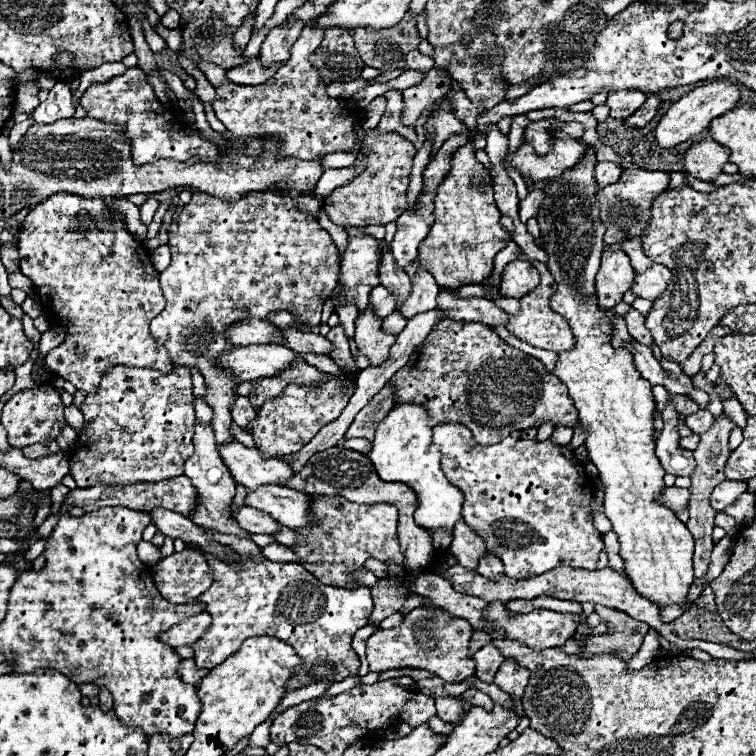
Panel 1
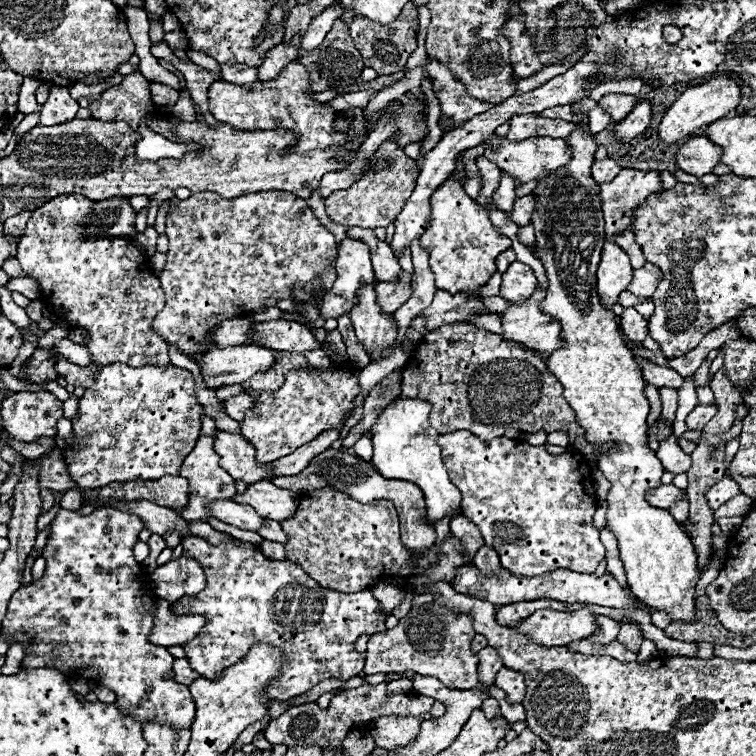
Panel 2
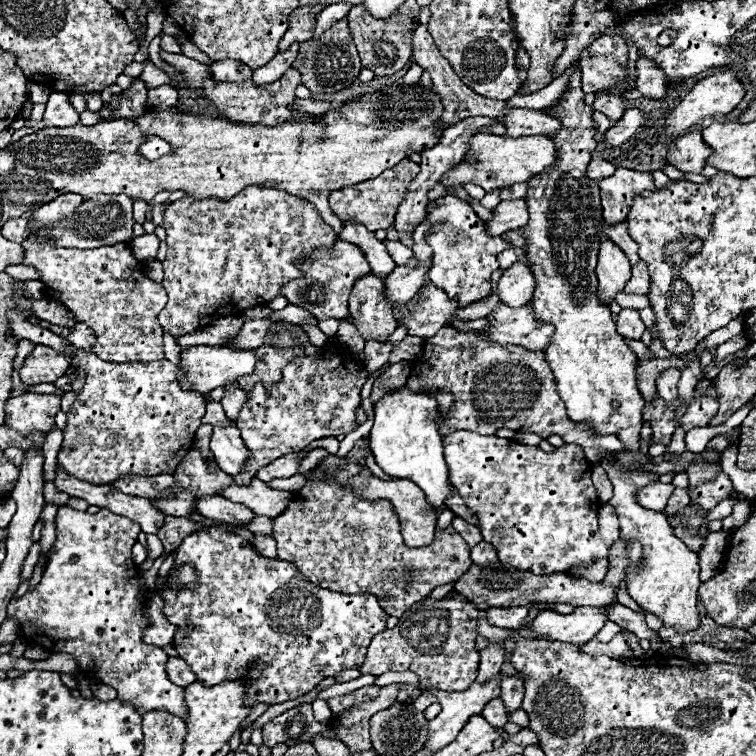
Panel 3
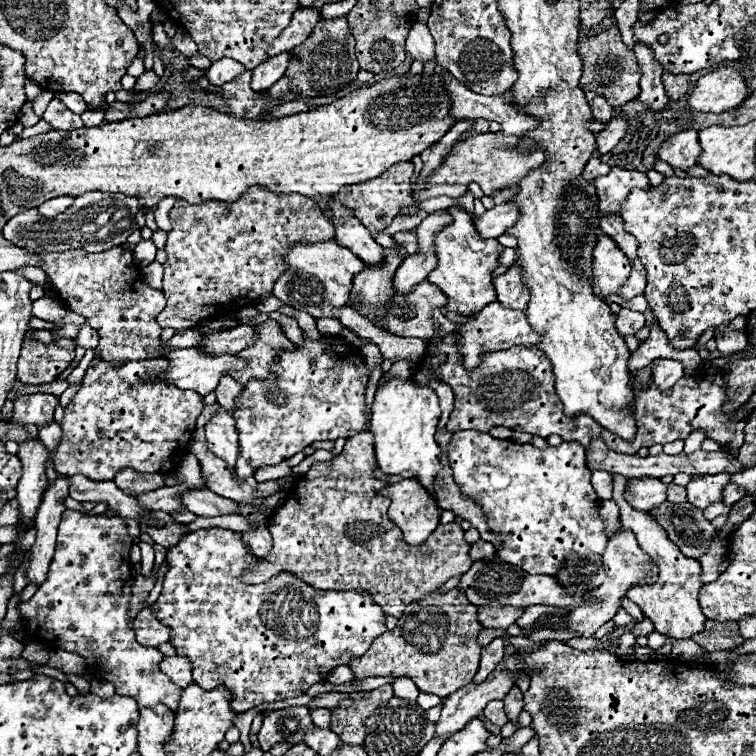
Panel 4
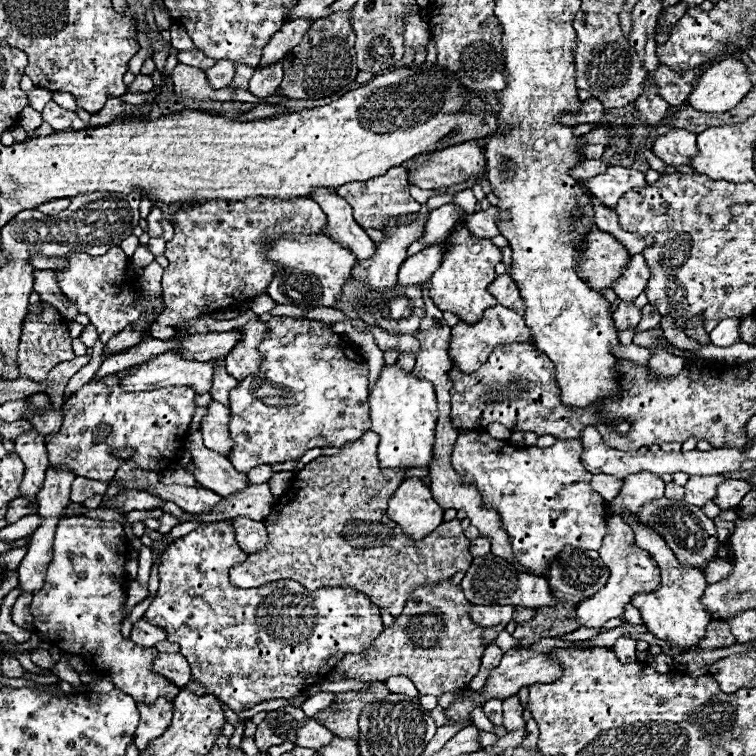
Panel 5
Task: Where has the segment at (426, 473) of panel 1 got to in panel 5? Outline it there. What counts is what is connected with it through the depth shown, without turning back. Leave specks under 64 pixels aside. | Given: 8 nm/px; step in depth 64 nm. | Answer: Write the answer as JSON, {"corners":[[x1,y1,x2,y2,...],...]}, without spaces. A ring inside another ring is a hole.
{"corners":[[384,366,368,396,370,430,380,436,378,458,382,468,430,468,434,460,434,428,438,420,438,400,426,380,406,374,402,368]]}

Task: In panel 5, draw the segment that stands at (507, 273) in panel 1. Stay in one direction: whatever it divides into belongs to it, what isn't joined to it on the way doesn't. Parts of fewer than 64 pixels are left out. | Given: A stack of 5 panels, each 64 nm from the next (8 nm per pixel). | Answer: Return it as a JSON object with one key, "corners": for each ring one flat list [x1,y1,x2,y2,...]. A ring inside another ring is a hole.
{"corners":[[512,274,496,276,496,280,490,284,490,294,498,300,498,304,516,310,518,314,524,314,524,300,520,296,520,290,512,278]]}

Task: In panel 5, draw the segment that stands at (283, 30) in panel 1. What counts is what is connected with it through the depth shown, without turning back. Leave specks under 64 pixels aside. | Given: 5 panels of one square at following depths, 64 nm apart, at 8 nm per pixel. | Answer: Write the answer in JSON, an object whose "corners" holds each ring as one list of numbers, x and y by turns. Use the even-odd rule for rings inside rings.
{"corners":[[282,60,268,64,268,66,262,66,262,68,256,68,254,76,250,80,250,92,258,98,272,96,274,88,278,88,282,82,282,74,284,74]]}

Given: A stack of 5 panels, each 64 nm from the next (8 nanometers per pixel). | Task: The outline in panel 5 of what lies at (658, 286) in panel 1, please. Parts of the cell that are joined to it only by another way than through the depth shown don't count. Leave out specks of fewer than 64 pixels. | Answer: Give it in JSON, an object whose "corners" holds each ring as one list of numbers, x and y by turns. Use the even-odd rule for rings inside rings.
{"corners":[[642,254,632,256,622,278,616,280,614,292,618,294,620,300,634,300,636,296,640,296,644,292,648,276,650,276,650,270,644,262,644,256]]}

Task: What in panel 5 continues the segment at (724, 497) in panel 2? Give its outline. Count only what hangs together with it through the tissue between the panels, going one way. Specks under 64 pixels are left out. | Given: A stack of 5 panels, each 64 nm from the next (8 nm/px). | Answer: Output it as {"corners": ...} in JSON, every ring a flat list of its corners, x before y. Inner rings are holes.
{"corners":[[690,476,688,484,684,486,686,488,684,500,688,504,702,508,706,502,714,500,718,484,722,484,722,480,726,480,726,476]]}

